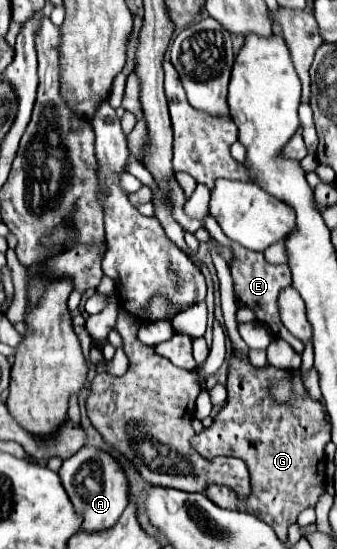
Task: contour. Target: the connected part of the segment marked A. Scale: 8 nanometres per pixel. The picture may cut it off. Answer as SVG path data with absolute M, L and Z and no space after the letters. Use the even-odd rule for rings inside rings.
M83 447L75 455L65 459L59 469L59 477L61 477L61 483L69 495L75 511L83 517L81 531L95 533L95 531L111 529L119 521L121 513L125 511L125 507L129 503L127 501L127 479L125 479L123 469L109 453L103 453L95 447ZM95 471L101 471L99 483L95 481Z

